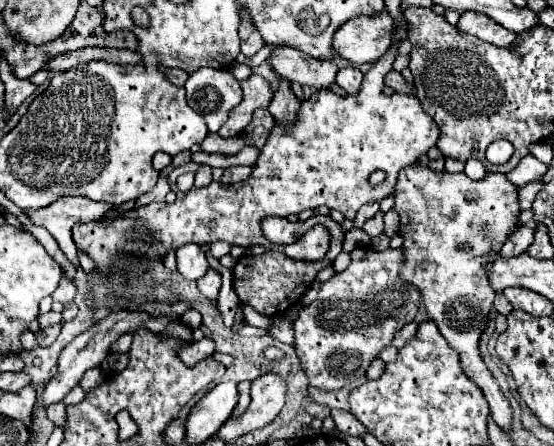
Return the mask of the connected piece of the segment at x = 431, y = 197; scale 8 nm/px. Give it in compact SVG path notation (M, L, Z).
M417 162L399 174L393 208L399 212L399 236L405 240L405 268L401 270L401 278L421 290L431 320L437 322L449 346L459 352L465 374L483 390L491 418L507 430L511 406L483 364L477 346L495 298L485 264L495 260L503 242L517 226L517 188L503 174L487 174L483 180L471 180L465 174L437 174Z

